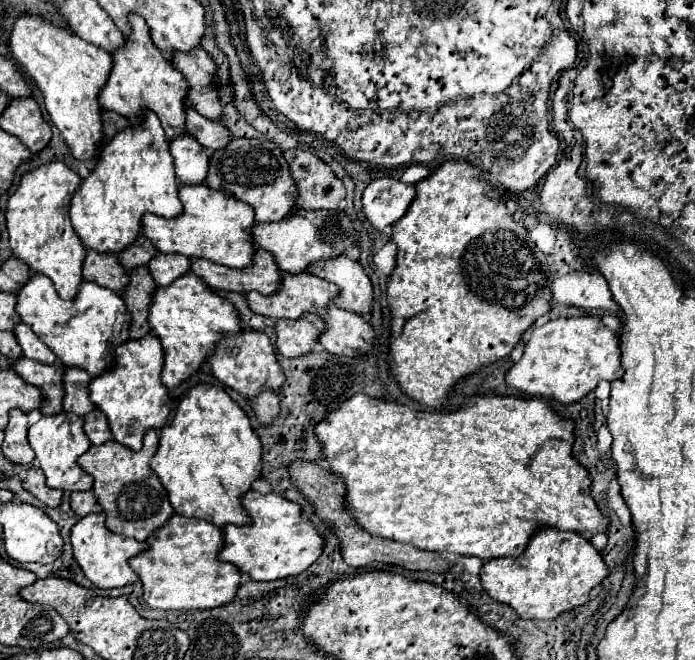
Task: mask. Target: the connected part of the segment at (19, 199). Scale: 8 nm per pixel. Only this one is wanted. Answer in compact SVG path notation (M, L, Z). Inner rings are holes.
M50 162L22 176L16 194L8 198L6 208L6 226L14 256L26 262L32 272L48 276L62 300L74 300L80 284L84 282L82 264L86 258L86 248L74 232L68 216L70 200L80 184L82 178L64 166L64 162Z

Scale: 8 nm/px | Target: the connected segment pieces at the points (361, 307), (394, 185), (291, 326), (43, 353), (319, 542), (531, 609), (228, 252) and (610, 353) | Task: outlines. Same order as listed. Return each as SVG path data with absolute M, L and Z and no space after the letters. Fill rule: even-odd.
M348 256L334 258L332 262L320 262L320 266L308 268L312 274L340 286L340 294L334 300L334 306L366 316L372 312L374 292L372 282L366 276L360 262L350 260Z
M378 178L368 184L362 196L364 214L376 230L392 226L412 204L416 190L398 178Z
M314 314L314 318L306 316L296 322L278 320L276 322L278 352L286 358L298 358L298 356L312 352L314 344L318 342L318 336L326 330L324 326L326 326L326 322L316 314Z
M18 324L14 334L16 334L18 344L22 346L26 358L32 358L32 360L42 362L42 364L54 364L56 362L54 352L26 324Z
M248 492L242 498L252 524L248 526L224 526L224 548L220 550L220 560L236 564L240 572L248 574L252 580L270 582L280 578L290 578L302 574L312 566L324 548L324 538L310 520L302 518L302 510L296 502L290 502L278 494L258 494Z
M538 530L520 558L496 558L482 566L484 590L502 604L508 604L524 620L554 620L592 598L592 590L608 576L600 552L576 532Z
M182 186L180 188L180 200L184 204L184 212L176 218L158 218L154 214L144 216L144 236L164 254L182 254L186 258L206 258L216 264L224 264L228 268L248 268L254 264L252 256L256 252L256 244L252 242L252 228L254 228L254 208L246 202L240 202L232 196L226 196L220 190L212 190L210 186Z
M598 316L556 318L532 332L524 356L508 374L506 384L530 396L544 396L562 404L572 404L596 388L600 380L616 380L624 374L620 364L618 336L608 330Z

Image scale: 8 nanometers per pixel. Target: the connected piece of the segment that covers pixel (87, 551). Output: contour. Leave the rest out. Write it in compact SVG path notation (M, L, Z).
M88 514L86 518L82 518L74 528L72 528L72 548L74 548L74 558L80 564L80 568L84 570L86 578L102 590L110 590L110 588L122 588L126 584L132 584L138 580L138 574L130 568L128 560L138 556L140 552L148 550L146 542L138 542L120 534L114 534L106 528L104 524L106 514Z

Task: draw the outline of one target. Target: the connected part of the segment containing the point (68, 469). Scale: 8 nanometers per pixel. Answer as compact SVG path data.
M56 414L56 416L42 416L34 426L28 430L28 440L32 450L36 452L38 466L46 474L46 482L50 488L68 490L68 492L84 492L92 490L92 476L86 474L78 464L76 458L82 456L90 448L90 440L84 432L84 420L76 414Z

